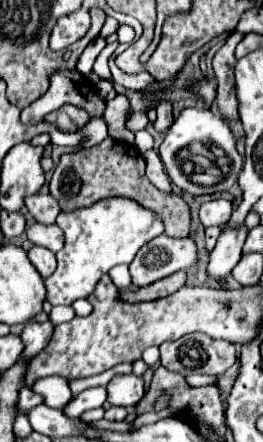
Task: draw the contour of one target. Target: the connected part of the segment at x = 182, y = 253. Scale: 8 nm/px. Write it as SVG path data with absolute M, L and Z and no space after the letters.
M158 235L156 239L148 241L130 263L132 285L138 289L180 269L190 269L196 259L198 253L192 239L172 239L168 235Z

